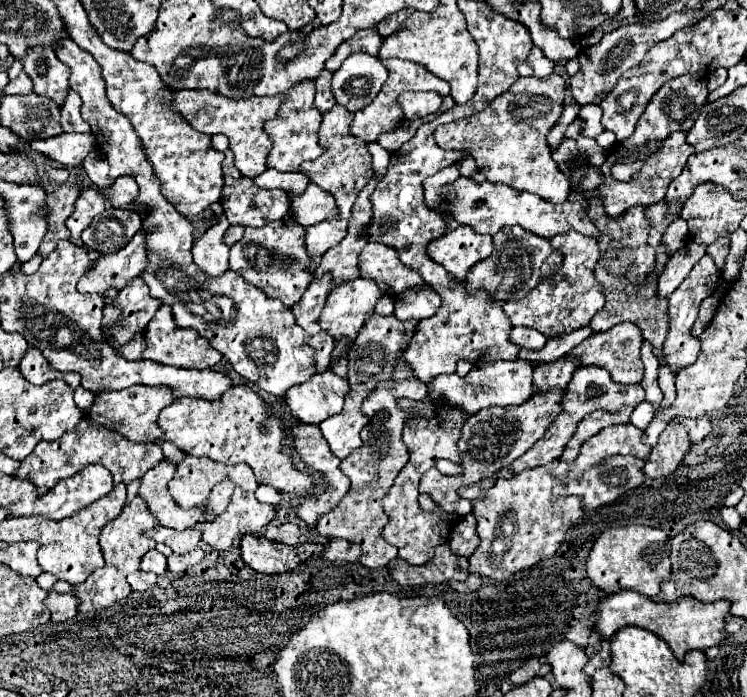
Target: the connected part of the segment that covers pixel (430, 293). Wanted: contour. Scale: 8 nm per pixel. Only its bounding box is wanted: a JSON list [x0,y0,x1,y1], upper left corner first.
[394,287,442,321]

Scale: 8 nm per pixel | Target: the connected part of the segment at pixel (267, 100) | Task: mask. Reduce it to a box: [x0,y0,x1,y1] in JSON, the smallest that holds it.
[174,89,282,177]

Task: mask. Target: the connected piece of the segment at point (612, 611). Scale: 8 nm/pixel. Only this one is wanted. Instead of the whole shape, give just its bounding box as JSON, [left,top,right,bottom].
[594,591,728,661]

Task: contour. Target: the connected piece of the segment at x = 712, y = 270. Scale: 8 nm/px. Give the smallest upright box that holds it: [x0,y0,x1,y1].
[664,253,720,371]

